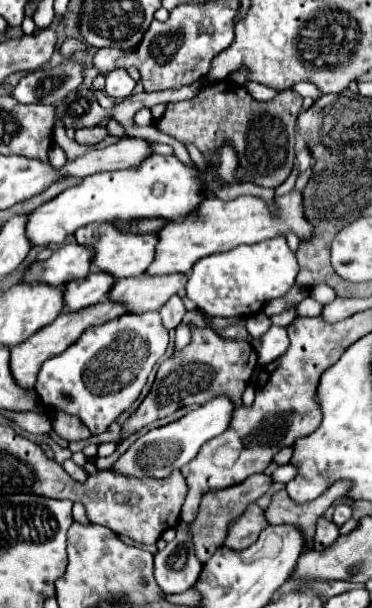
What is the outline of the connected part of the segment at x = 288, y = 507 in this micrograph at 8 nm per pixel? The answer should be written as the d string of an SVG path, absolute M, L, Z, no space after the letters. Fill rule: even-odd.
M338 480L326 490L326 494L322 494L314 502L306 502L306 504L296 504L286 494L286 490L280 490L272 498L272 504L266 510L266 520L270 524L296 524L304 530L306 538L312 540L316 520L330 508L330 504L334 500L344 498L344 494L348 494L350 486L352 486L350 480Z

